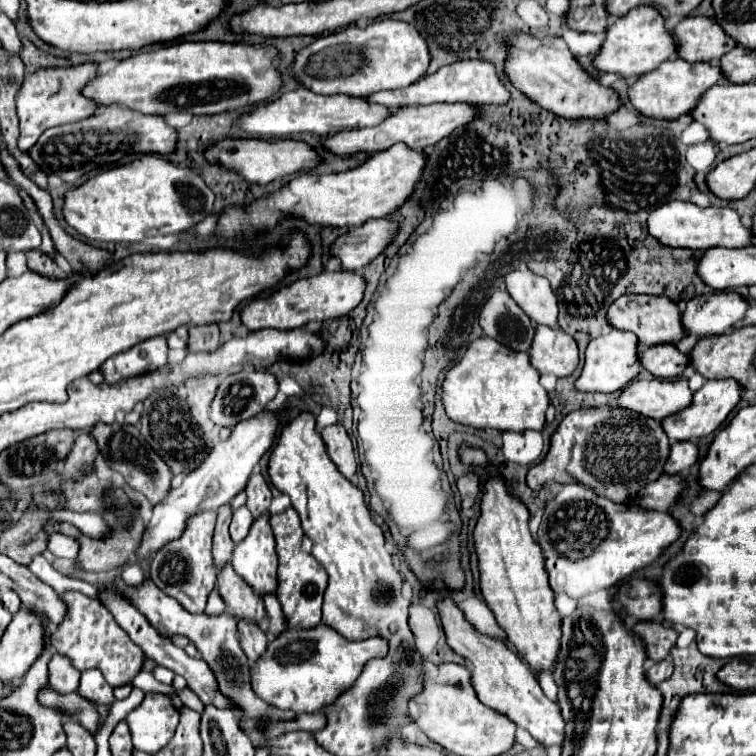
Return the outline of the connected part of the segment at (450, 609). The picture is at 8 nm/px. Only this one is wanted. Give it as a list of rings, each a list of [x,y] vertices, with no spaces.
[[[442,598],[438,600],[438,612],[442,620],[442,628],[446,634],[448,646],[460,654],[468,666],[472,666],[472,686],[482,700],[482,704],[498,710],[500,714],[508,716],[516,726],[528,730],[542,746],[562,746],[564,740],[564,720],[560,714],[560,708],[556,702],[548,700],[532,674],[530,666],[502,640],[492,640],[488,636],[482,636],[462,614],[462,610],[450,600]]]

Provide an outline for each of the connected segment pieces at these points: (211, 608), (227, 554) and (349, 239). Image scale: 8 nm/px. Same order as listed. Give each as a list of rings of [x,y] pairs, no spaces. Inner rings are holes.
[[[214,590],[214,592],[210,594],[210,600],[208,600],[208,606],[206,606],[206,612],[208,612],[208,614],[222,614],[224,610],[226,610],[226,606],[224,606],[224,602],[222,602],[218,590]]]
[[[224,504],[218,510],[218,522],[216,522],[216,532],[214,532],[214,546],[212,546],[212,554],[214,554],[214,566],[220,572],[232,558],[232,550],[234,550],[234,542],[228,534],[228,524],[230,524],[230,516],[232,510],[228,504]]]
[[[386,218],[368,220],[366,224],[354,228],[354,232],[346,232],[336,238],[330,246],[330,254],[340,260],[342,270],[362,270],[382,252],[382,248],[386,248],[390,236],[394,236],[394,228],[396,224]]]

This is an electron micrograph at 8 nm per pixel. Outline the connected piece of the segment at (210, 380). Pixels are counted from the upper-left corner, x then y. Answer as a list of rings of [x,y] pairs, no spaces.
[[[206,374],[202,378],[188,378],[186,380],[186,392],[188,392],[188,406],[200,428],[210,434],[214,424],[210,424],[208,410],[210,410],[210,400],[214,398],[214,392],[218,388],[218,380],[212,374]]]

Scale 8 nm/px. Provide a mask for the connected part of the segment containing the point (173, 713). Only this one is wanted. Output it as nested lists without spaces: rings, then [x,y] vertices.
[[[146,694],[142,704],[126,716],[136,750],[154,754],[164,748],[176,732],[178,710],[168,696]]]

